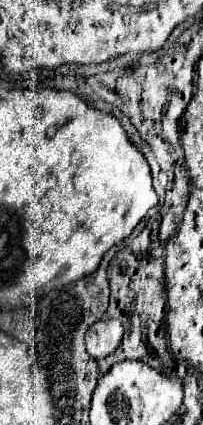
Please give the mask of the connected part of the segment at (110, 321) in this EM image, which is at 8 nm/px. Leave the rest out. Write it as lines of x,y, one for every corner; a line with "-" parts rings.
103,318
87,330
87,336
85,336
87,352
95,360
101,360
117,350
117,346
121,344
121,338
123,338
121,322
115,318

